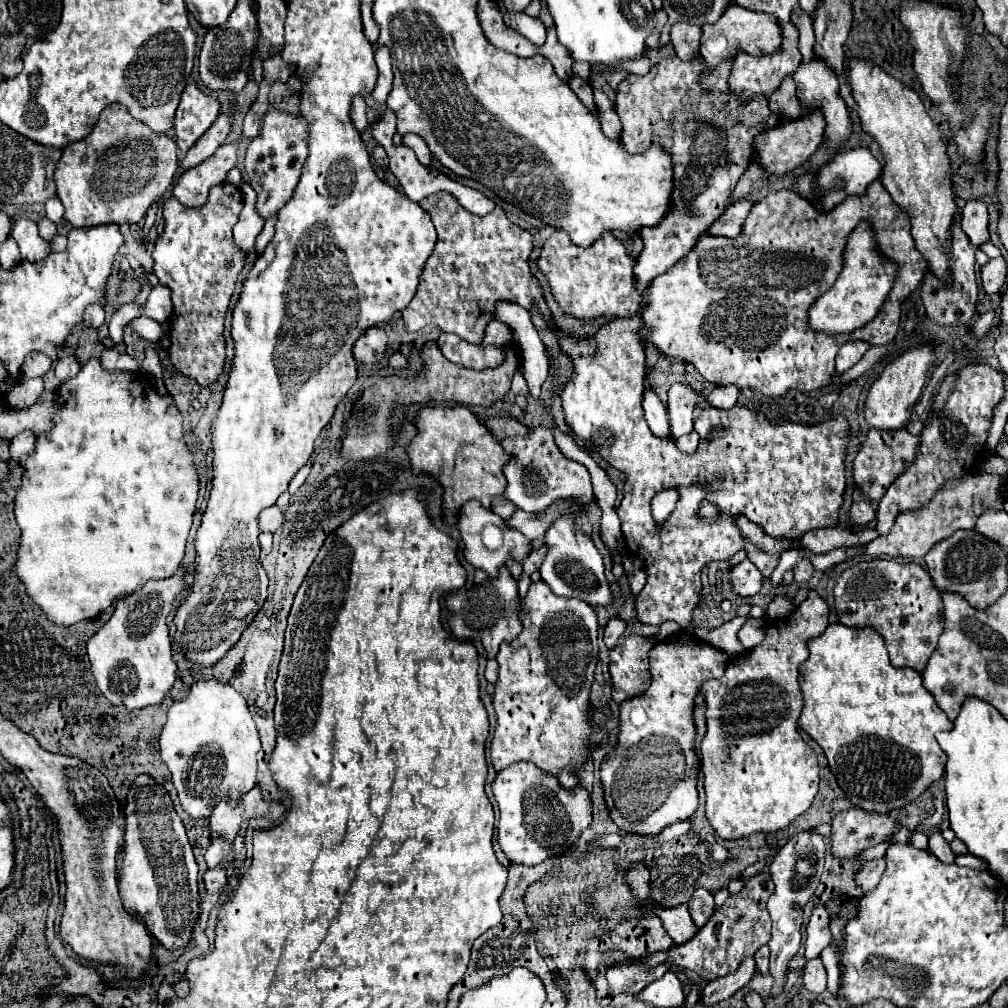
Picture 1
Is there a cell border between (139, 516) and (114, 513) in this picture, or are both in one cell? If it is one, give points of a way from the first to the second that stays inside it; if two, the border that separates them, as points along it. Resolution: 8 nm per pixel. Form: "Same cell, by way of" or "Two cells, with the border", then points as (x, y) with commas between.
Same cell, by way of (127, 516)

